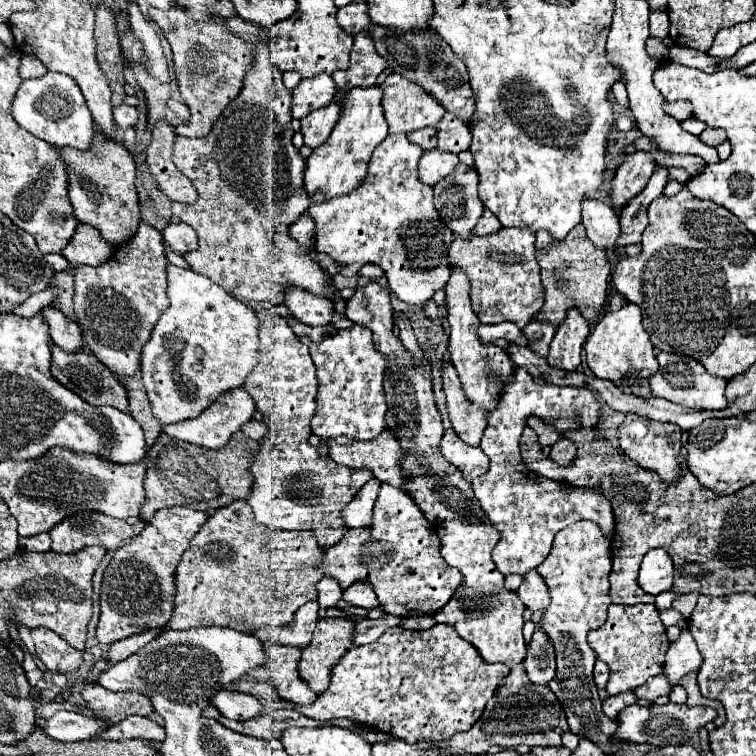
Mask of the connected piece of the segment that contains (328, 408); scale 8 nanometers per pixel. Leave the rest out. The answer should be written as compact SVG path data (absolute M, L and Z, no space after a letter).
M354 324L348 330L338 330L322 342L310 344L310 356L316 364L318 396L312 432L320 438L346 436L355 440L370 440L386 429L386 398L384 398L384 368L386 360L376 352L372 332Z

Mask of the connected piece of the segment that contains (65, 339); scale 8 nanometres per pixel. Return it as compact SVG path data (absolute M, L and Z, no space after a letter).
M46 306L42 310L42 316L50 326L50 336L56 346L60 346L64 352L82 350L82 334L78 324L72 318L64 316L62 312L58 312L58 308L52 308L52 306Z

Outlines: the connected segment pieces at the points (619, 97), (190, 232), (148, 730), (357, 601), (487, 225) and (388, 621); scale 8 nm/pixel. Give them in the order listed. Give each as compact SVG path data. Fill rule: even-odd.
M617 81L614 83L612 86L612 92L615 96L616 102L619 105L629 109L628 94L622 81Z
M170 222L170 224L166 224L166 228L162 230L162 236L172 246L172 250L176 250L178 254L194 250L198 246L198 238L196 238L194 228L190 228L184 222L178 222L178 224Z
M130 716L106 732L100 732L96 738L106 740L126 740L126 738L140 738L140 740L164 740L164 728L150 720L148 716Z
M354 582L352 586L348 586L344 590L344 596L342 596L348 604L352 606L360 606L360 608L366 608L366 610L372 610L372 608L378 608L378 598L374 594L374 590L370 588L370 584L366 582Z
M484 210L484 214L480 216L476 228L474 228L474 234L476 236L486 236L486 234L494 234L502 228L502 224L498 222L498 218L490 212L490 210Z
M390 614L378 618L378 620L370 620L370 618L360 620L360 622L356 622L356 628L354 628L354 644L356 646L370 644L370 642L378 640L386 632L386 628L398 626L400 622L402 622L402 618L390 616Z

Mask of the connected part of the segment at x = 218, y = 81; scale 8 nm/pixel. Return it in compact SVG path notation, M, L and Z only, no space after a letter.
M150 8L148 16L162 28L172 46L174 72L180 84L180 96L190 108L188 124L178 126L176 134L188 138L206 136L212 124L230 104L230 100L234 100L234 96L238 96L238 92L242 90L242 80L250 68L250 62L254 62L256 44L250 44L234 36L234 32L226 28L228 18L208 16L206 20L196 22L182 8L170 8L170 10Z

